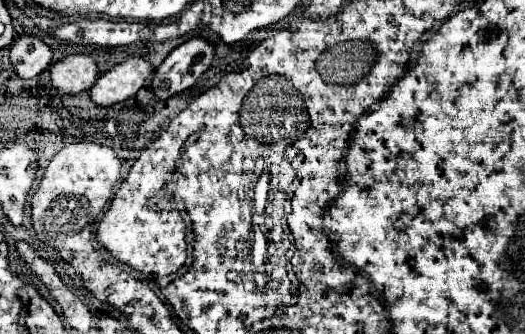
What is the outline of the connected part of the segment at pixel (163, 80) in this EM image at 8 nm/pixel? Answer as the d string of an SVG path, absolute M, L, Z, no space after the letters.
M190 38L174 48L152 76L150 90L156 100L168 100L194 86L198 76L208 70L212 58L214 46L204 38Z

